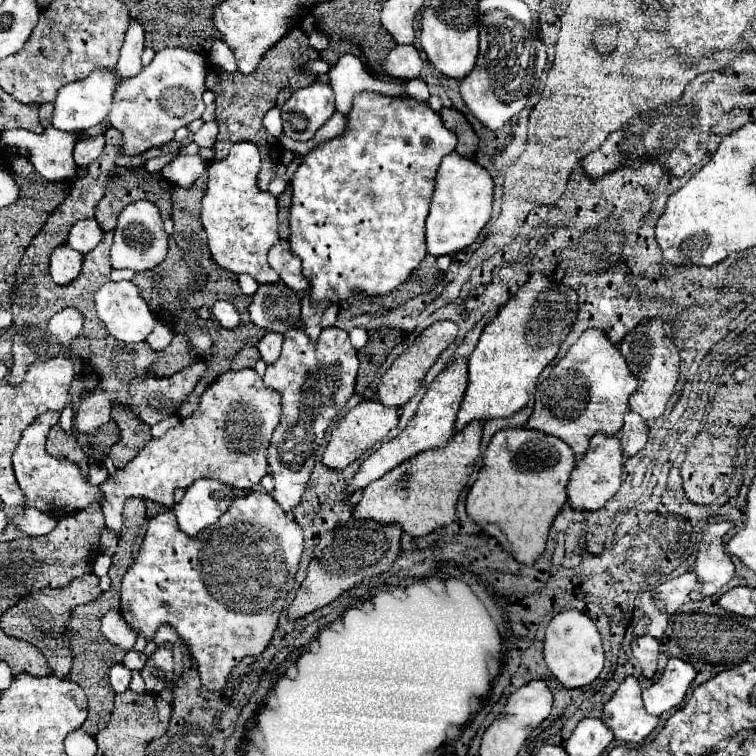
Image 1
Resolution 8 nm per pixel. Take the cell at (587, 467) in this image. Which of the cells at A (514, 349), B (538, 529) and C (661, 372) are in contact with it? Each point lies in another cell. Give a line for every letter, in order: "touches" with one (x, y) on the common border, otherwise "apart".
A: apart
B: touches (568, 480)
C: apart

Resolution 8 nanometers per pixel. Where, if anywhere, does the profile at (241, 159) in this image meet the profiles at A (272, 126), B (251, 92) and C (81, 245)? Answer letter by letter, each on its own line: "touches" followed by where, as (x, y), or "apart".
A: apart
B: touches (259, 160)
C: apart

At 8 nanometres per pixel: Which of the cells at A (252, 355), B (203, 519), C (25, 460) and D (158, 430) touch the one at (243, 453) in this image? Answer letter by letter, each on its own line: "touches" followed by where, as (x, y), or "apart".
A: touches (242, 369)
B: touches (212, 479)
C: touches (102, 491)
D: touches (168, 430)

